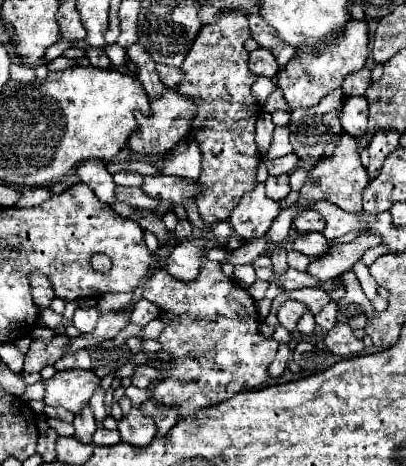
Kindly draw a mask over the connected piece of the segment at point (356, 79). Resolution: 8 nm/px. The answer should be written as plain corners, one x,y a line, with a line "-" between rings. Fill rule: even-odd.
367,67
351,73
345,77
343,85
341,85
341,91
345,97
351,97
351,95
365,95
365,89
371,85
371,71

